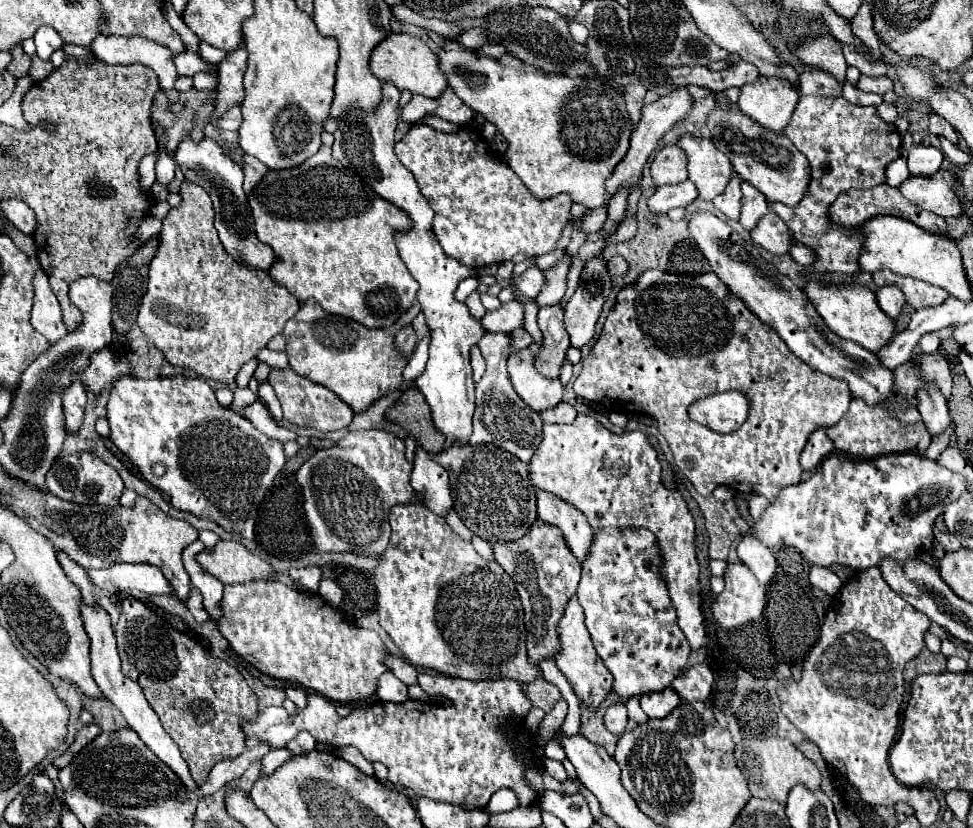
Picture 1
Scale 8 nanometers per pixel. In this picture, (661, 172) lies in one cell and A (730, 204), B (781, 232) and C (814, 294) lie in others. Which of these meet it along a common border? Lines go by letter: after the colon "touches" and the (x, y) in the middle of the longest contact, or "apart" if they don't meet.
A: apart
B: apart
C: apart

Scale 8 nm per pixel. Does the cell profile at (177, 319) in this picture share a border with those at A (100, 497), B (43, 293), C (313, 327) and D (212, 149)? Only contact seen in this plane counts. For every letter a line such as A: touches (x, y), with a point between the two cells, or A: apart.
A: apart
B: apart
C: touches (290, 317)
D: touches (217, 231)

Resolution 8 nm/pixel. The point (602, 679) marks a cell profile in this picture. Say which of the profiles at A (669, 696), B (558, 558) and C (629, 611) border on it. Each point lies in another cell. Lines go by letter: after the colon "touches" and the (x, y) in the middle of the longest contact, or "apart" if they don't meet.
A: apart
B: touches (558, 622)
C: touches (593, 643)

